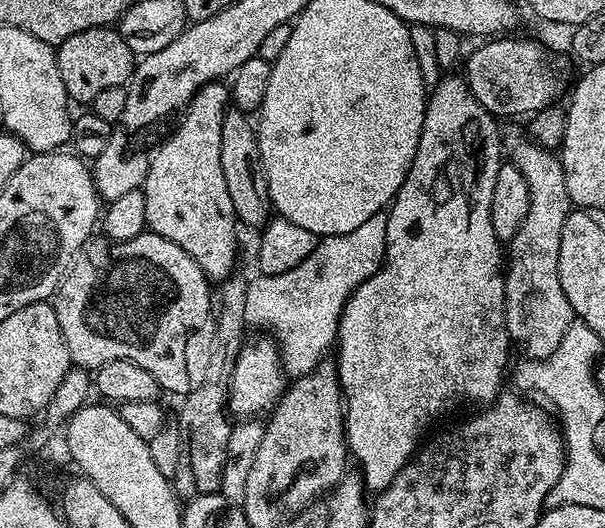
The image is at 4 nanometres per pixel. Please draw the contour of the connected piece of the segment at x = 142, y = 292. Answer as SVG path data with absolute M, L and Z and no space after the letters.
M146 229L142 235L127 241L113 242L104 237L90 237L81 246L80 252L72 261L71 266L66 270L60 287L55 292L52 300L55 313L59 317L59 329L63 329L63 341L67 341L67 353L69 354L70 364L74 368L96 369L107 365L107 361L135 361L135 365L140 365L155 377L155 381L161 386L162 392L183 397L189 391L189 378L187 377L187 341L195 329L203 325L209 316L209 296L211 294L210 280L205 278L203 269L195 265L195 261L175 241L167 241L167 237L159 237L154 231Z

